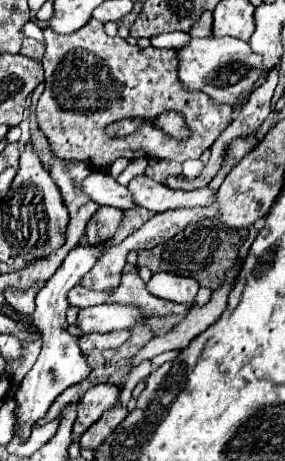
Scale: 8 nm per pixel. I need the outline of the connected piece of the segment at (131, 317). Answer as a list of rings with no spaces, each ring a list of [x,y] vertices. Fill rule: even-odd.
[[[100,304],[92,308],[82,308],[78,314],[76,326],[82,332],[112,332],[112,330],[126,330],[136,320],[140,320],[142,314],[132,306],[120,306],[120,304]]]

